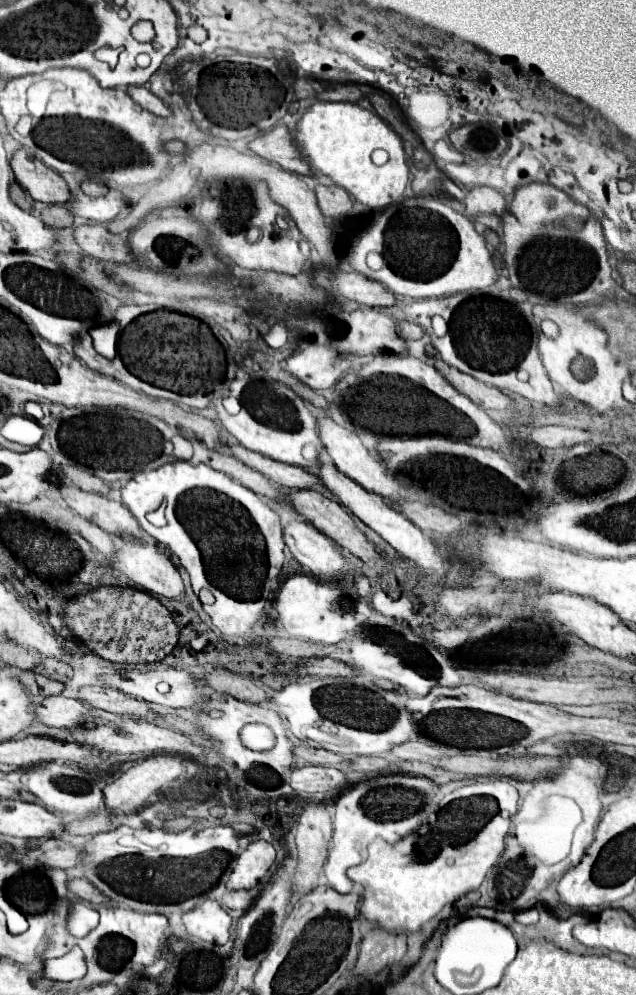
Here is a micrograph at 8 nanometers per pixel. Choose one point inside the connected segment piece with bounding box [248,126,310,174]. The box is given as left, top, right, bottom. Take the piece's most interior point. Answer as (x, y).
(276, 146)

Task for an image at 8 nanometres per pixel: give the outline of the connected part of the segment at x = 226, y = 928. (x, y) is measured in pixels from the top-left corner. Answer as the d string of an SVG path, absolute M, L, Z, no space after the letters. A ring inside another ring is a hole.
M206 900L198 904L194 910L186 912L182 916L182 924L190 936L214 944L226 944L226 940L230 938L232 918L220 908L218 902Z

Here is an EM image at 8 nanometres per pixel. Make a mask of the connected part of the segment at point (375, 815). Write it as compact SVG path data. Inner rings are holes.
M390 774L376 776L366 782L358 782L356 786L346 788L336 800L334 810L334 838L332 850L326 862L326 878L328 886L340 890L342 894L354 888L354 882L346 876L346 870L360 864L364 850L374 838L382 838L388 844L396 844L402 838L420 830L420 826L440 810L440 798L444 794L458 788L462 782L436 784L424 776L408 776L408 774Z

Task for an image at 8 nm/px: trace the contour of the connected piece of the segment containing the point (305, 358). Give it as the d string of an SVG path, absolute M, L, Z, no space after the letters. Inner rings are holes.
M306 346L304 352L298 350L292 356L288 356L286 370L296 376L306 386L318 390L328 388L336 384L336 378L340 378L348 370L348 360L336 356L336 352L330 346Z

